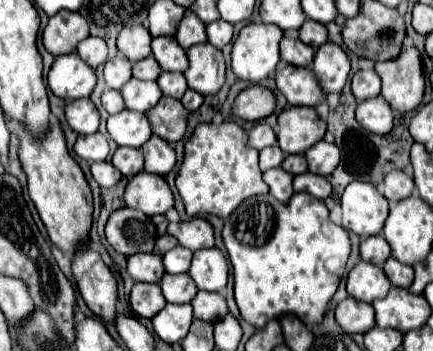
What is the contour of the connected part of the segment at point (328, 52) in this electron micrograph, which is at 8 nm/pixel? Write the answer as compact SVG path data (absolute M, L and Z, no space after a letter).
M326 42L324 46L318 48L312 70L320 88L326 94L332 94L332 92L340 94L350 74L350 58L338 44Z

